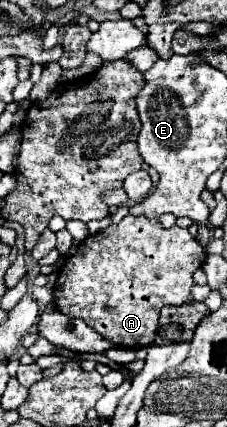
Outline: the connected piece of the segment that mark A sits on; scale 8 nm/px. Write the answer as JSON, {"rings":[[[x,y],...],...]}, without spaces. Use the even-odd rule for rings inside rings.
{"rings":[[[125,216],[119,224],[87,236],[57,272],[55,308],[85,320],[119,348],[153,344],[163,306],[185,304],[191,298],[191,274],[205,262],[203,246],[187,228],[163,228],[159,220]]]}

